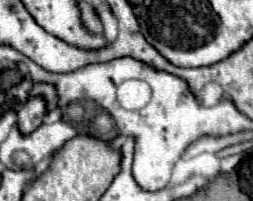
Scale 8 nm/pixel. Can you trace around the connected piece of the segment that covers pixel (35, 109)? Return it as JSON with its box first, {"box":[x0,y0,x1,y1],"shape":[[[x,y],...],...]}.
{"box":[18,97,46,135],"shape":[[[40,97],[28,99],[18,111],[18,129],[20,129],[20,133],[30,135],[34,129],[38,129],[44,115],[46,115],[44,101]]]}

